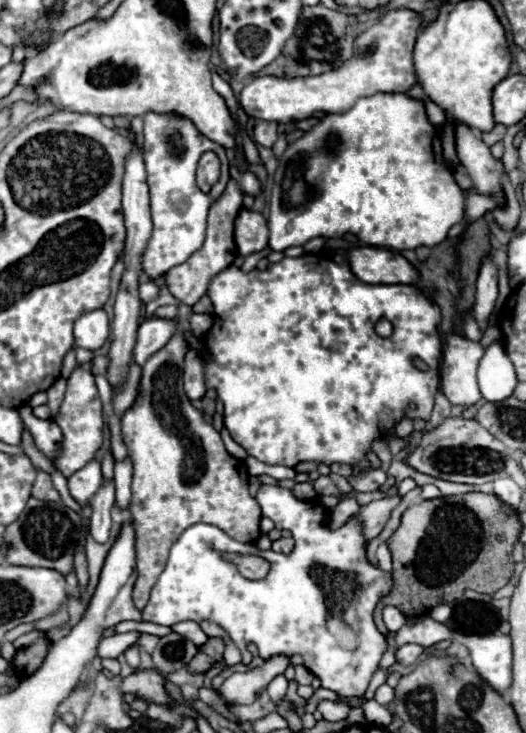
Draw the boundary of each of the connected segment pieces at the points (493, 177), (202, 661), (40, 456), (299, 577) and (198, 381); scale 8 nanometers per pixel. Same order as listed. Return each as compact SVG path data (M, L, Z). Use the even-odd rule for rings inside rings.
M455 122L455 144L461 164L481 194L501 192L501 168L489 146L463 122Z
M209 638L197 652L197 656L189 662L189 668L193 672L207 672L215 662L223 658L223 640L221 638Z
M25 428L25 432L23 432L23 442L21 442L21 446L23 446L23 450L25 450L25 454L31 458L31 462L33 462L33 466L37 468L37 470L43 470L43 472L47 472L47 474L51 474L55 468L53 468L53 462L35 446L35 442L33 442L33 436L31 436L31 432Z
M263 484L257 492L257 502L261 504L263 516L275 522L275 528L286 529L293 534L293 552L263 552L255 544L235 542L217 526L195 524L187 528L173 544L167 566L153 586L147 606L141 610L141 618L145 622L155 622L161 626L173 626L181 620L217 622L229 632L229 636L241 650L243 664L251 664L253 644L263 660L275 654L301 654L307 670L311 670L321 680L323 688L329 688L343 698L363 696L383 652L387 650L385 636L377 630L373 622L373 610L369 610L369 606L377 606L379 598L391 590L391 578L385 578L377 566L367 564L365 540L355 516L351 516L339 530L329 530L329 516L317 500L297 500L291 490L285 490L281 486ZM225 552L261 556L271 564L271 570L263 580L247 580L239 574L233 562L223 558ZM317 566L341 570L355 582L355 590L345 602L347 610L343 606L341 616L345 626L357 634L357 644L353 650L341 648L327 628L327 618L331 616L331 612L325 602L325 592L311 572Z
M189 350L185 356L185 392L189 400L199 400L205 396L207 386L205 386L205 372L203 372L203 358L197 350Z

